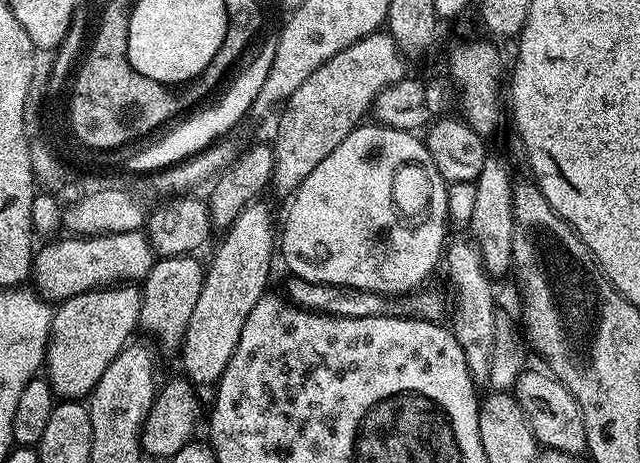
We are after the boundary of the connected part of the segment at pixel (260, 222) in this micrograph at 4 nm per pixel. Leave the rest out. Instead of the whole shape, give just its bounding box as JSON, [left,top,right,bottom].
[180,201,276,384]

